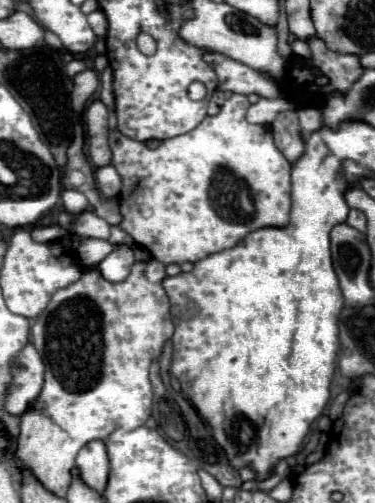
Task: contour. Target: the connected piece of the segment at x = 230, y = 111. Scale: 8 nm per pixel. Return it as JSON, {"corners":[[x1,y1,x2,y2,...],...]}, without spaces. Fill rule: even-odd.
{"corners":[[233,94,221,106,219,114,215,114,211,118,205,118,195,130,191,130,187,134,181,134,181,136,175,136,175,138,169,138,169,140,163,140,157,148,149,148,143,142,137,142,133,138,127,138,119,130,111,130,109,132,109,146,111,146,111,152,113,152,111,164,117,168,117,172,121,176,121,182,123,182,121,184,121,192,119,192,119,206,121,206,121,222,119,222,119,228,125,230,135,240,135,244,141,246,143,250,147,250,153,258,159,258,159,262,163,262,163,264,197,262,197,260,207,258,209,254,215,254,215,252,223,252,227,248,233,248,239,240,243,240,249,232,253,232,257,228,263,228,263,226,287,226,289,224,289,210,291,210,291,194,289,194,289,190,291,190,291,164,277,150,275,140,273,140,273,134,269,134,269,130,265,126,261,126,261,124,249,124,245,120,245,110,249,106,251,104,249,104,247,96]]}

